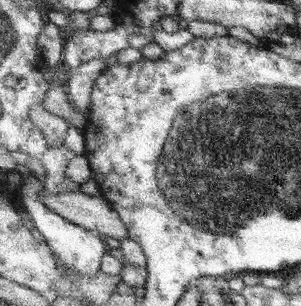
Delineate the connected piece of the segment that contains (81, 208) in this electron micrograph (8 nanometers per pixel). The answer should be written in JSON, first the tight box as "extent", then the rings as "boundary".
{"extent":[41,192,130,241],"boundary":[[[41,192],[41,201],[51,207],[57,214],[79,226],[95,232],[97,235],[109,236],[118,241],[130,238],[129,229],[113,205],[103,196],[91,196],[81,192]]]}

